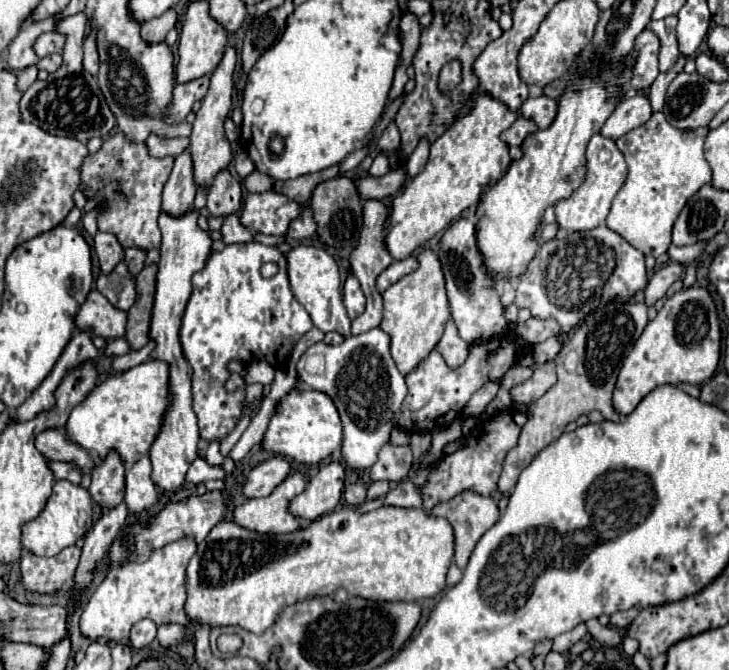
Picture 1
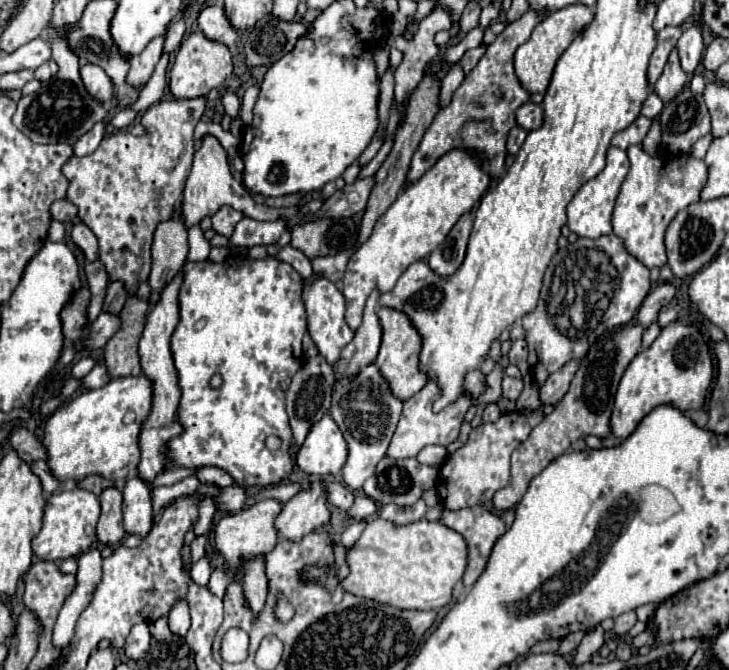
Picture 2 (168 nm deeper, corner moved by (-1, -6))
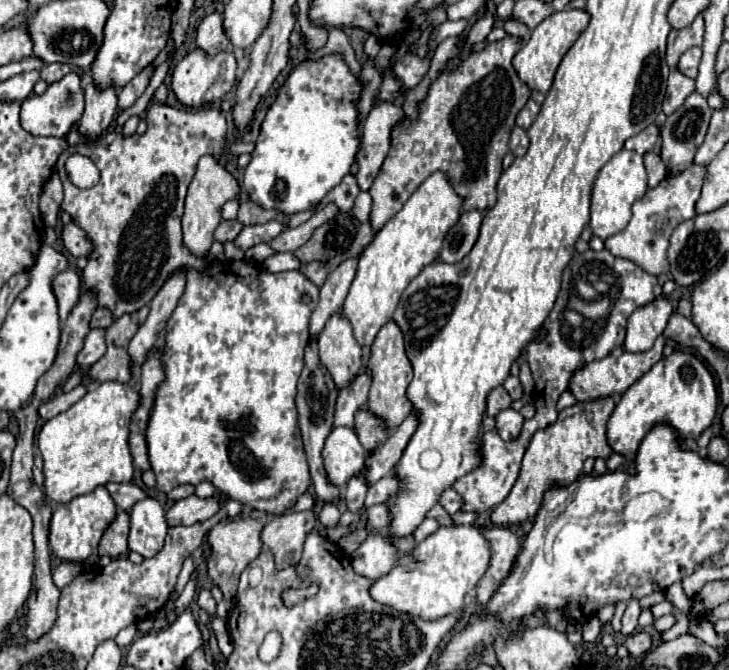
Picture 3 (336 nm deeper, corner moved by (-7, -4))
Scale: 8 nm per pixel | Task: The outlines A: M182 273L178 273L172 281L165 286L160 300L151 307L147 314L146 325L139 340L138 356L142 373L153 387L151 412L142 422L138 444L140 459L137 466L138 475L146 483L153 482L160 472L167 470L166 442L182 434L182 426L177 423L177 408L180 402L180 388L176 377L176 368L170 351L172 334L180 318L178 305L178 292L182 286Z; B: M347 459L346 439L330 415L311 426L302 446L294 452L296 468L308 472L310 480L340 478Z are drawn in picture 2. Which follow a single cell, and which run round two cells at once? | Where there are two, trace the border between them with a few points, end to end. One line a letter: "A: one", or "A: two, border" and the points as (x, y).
A: one
B: one

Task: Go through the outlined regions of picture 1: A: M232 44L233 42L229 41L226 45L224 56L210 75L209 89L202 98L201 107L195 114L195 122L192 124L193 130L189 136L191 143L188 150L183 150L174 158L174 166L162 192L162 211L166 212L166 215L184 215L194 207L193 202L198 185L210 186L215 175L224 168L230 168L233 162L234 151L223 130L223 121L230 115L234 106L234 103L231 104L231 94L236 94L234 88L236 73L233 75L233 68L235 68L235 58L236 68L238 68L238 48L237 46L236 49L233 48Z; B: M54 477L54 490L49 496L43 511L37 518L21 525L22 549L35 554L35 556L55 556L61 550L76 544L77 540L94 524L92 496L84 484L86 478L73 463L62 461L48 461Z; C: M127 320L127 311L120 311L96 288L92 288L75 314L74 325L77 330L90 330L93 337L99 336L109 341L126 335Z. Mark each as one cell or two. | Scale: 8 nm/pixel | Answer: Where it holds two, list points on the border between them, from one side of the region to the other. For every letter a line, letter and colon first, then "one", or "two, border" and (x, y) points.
A: two, border (189, 149), (192, 160), (193, 181), (197, 185)
B: two, border (54, 481), (57, 479), (67, 479), (76, 484), (83, 484)
C: one

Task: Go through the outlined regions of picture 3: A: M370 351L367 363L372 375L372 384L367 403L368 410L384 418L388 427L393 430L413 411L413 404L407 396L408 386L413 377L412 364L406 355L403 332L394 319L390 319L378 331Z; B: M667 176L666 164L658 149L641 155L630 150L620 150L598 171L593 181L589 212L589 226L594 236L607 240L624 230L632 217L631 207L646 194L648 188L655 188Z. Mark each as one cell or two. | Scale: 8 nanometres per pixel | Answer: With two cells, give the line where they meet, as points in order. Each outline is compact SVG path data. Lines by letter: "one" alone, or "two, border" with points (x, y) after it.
A: one
B: two, border (643, 155), (642, 162), (646, 172), (646, 183), (649, 186)

